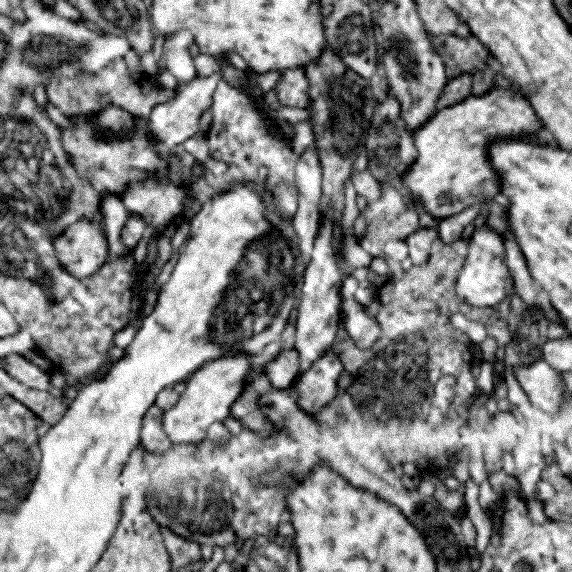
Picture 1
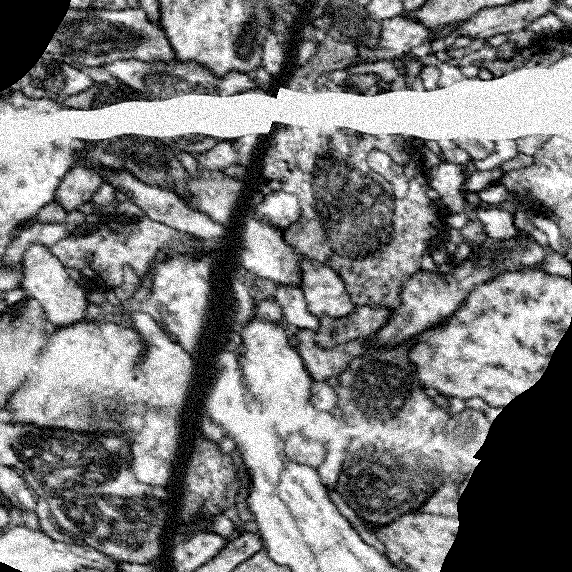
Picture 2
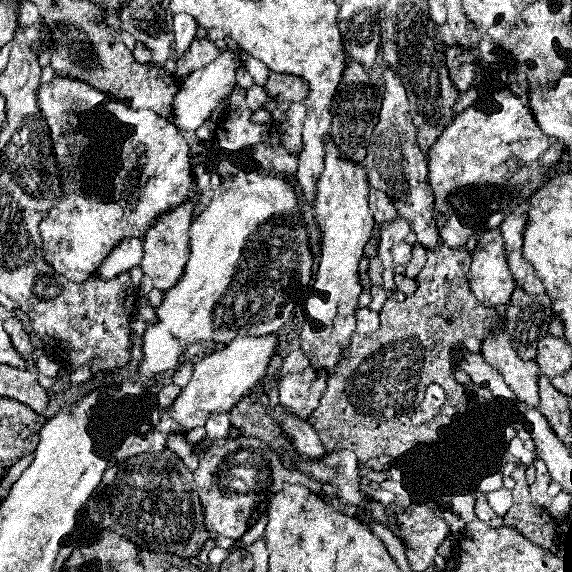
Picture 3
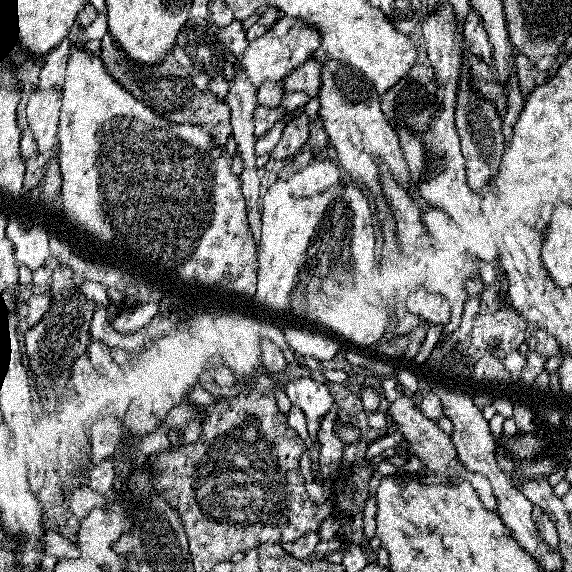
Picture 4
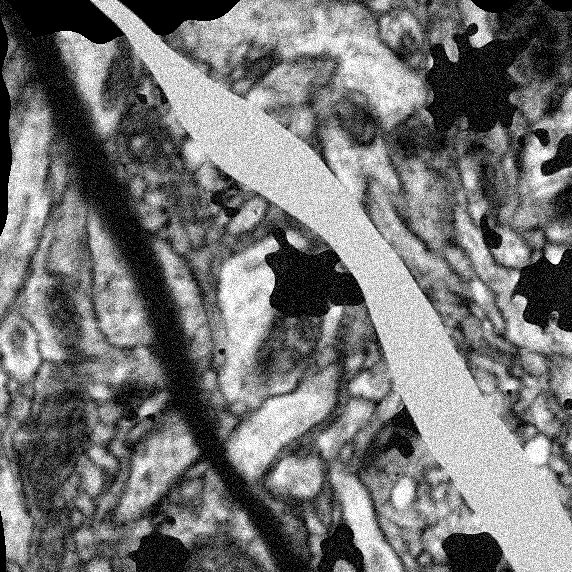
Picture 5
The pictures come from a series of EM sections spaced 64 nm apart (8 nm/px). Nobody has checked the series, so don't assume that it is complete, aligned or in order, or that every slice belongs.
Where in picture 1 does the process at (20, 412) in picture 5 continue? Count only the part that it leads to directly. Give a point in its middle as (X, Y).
(28, 374)

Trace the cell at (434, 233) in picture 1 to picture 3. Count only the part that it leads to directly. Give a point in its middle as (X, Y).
(418, 260)

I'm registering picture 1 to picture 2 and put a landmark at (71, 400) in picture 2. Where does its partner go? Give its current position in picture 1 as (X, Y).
(86, 149)

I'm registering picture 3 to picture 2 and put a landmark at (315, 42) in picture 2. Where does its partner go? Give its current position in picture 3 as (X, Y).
(495, 306)

